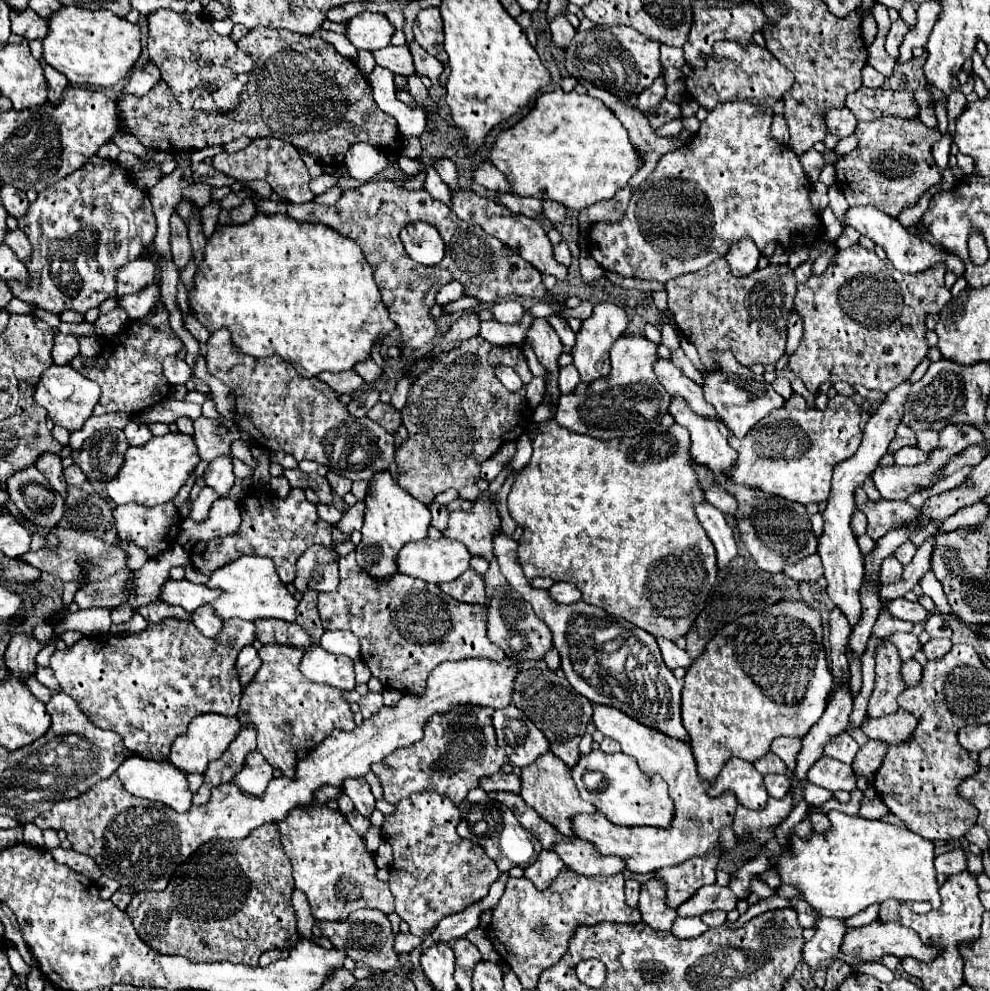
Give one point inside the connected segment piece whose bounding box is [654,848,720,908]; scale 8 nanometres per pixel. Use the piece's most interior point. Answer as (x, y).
(682, 881)

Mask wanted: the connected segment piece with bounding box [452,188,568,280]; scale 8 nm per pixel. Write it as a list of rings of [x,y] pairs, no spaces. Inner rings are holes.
[[[462,188],[460,192],[452,192],[452,210],[456,212],[456,216],[468,224],[478,224],[484,228],[486,234],[498,238],[500,242],[504,242],[506,246],[510,246],[516,254],[520,254],[524,260],[528,260],[534,268],[538,268],[542,274],[552,274],[558,280],[566,278],[568,268],[558,264],[552,256],[552,244],[542,228],[542,224],[538,220],[526,218],[522,214],[514,214],[510,210],[506,210],[506,206],[500,206],[498,202],[490,200],[490,198],[482,198],[476,192]]]

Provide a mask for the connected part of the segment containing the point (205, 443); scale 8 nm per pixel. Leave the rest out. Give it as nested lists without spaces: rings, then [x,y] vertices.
[[[198,418],[194,422],[194,440],[198,446],[198,454],[202,460],[212,462],[220,456],[230,456],[230,444],[238,439],[249,441],[250,434],[238,430],[236,426],[232,430],[220,426],[216,420],[210,418]]]

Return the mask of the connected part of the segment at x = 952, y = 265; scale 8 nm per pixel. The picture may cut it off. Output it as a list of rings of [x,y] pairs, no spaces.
[[[858,206],[858,208],[850,208],[848,214],[846,214],[846,226],[852,226],[856,228],[860,234],[872,238],[878,246],[882,246],[886,250],[886,256],[888,260],[894,264],[896,270],[900,272],[908,272],[908,274],[918,274],[922,270],[928,270],[928,268],[934,268],[934,266],[946,266],[946,272],[952,272],[956,274],[958,278],[964,276],[964,262],[962,258],[954,258],[954,254],[950,254],[948,250],[942,250],[942,248],[936,248],[932,246],[930,242],[918,238],[918,236],[912,236],[908,234],[908,230],[904,226],[900,226],[900,222],[896,218],[890,218],[888,214],[880,212],[878,208],[872,208],[872,206]]]

